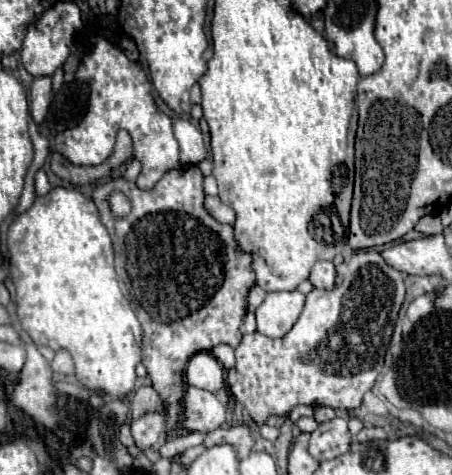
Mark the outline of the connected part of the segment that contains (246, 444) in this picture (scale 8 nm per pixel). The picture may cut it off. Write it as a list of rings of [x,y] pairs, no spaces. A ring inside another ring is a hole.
[[[242,423],[242,425],[232,425],[232,427],[220,427],[214,433],[210,431],[206,435],[204,445],[212,447],[212,445],[220,445],[220,443],[230,443],[238,449],[238,457],[244,459],[250,455],[252,447],[254,447],[254,433],[252,433],[252,425],[250,423]]]

